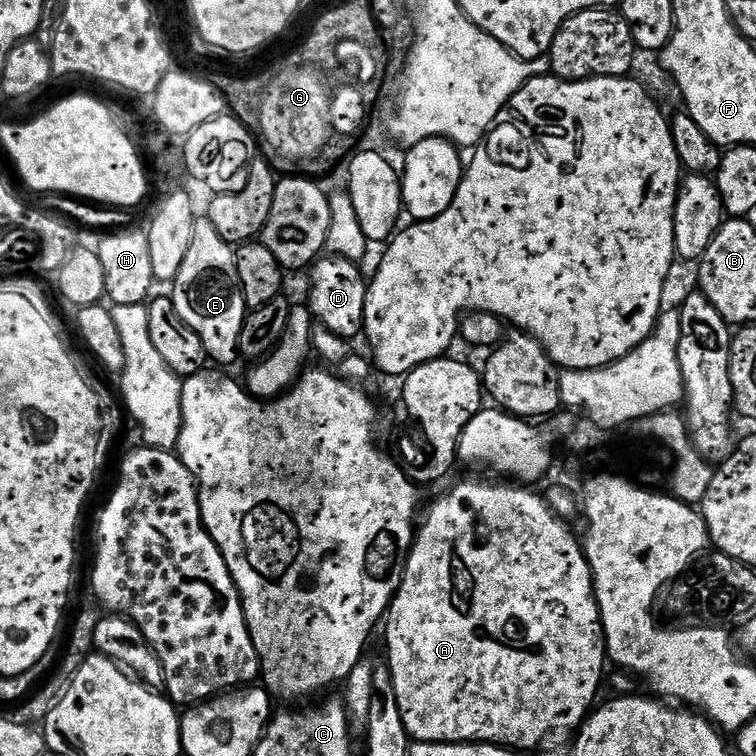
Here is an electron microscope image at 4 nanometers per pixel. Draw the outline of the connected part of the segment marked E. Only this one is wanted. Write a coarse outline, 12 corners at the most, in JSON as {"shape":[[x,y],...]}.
{"shape":[[197,219],[170,288],[213,365],[238,360],[236,248]]}

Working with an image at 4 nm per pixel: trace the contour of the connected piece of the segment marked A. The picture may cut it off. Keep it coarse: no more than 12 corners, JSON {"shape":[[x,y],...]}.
{"shape":[[460,484],[386,613],[409,737],[552,752],[606,680],[581,541]]}

